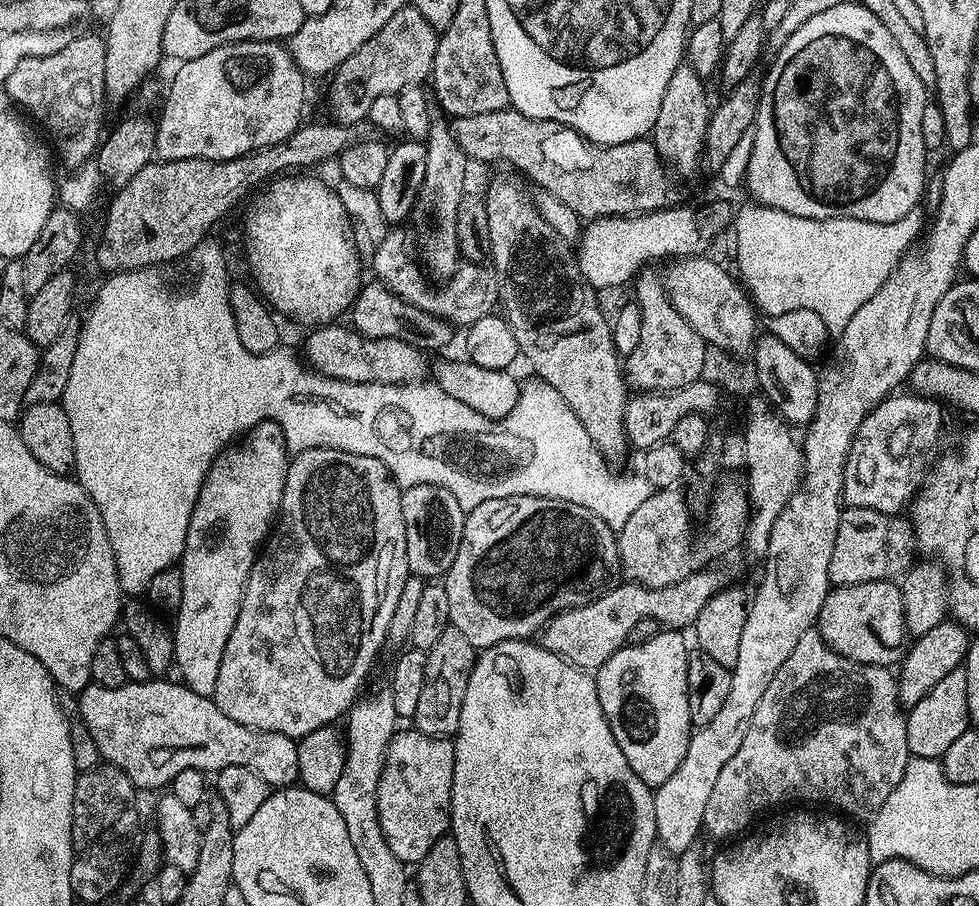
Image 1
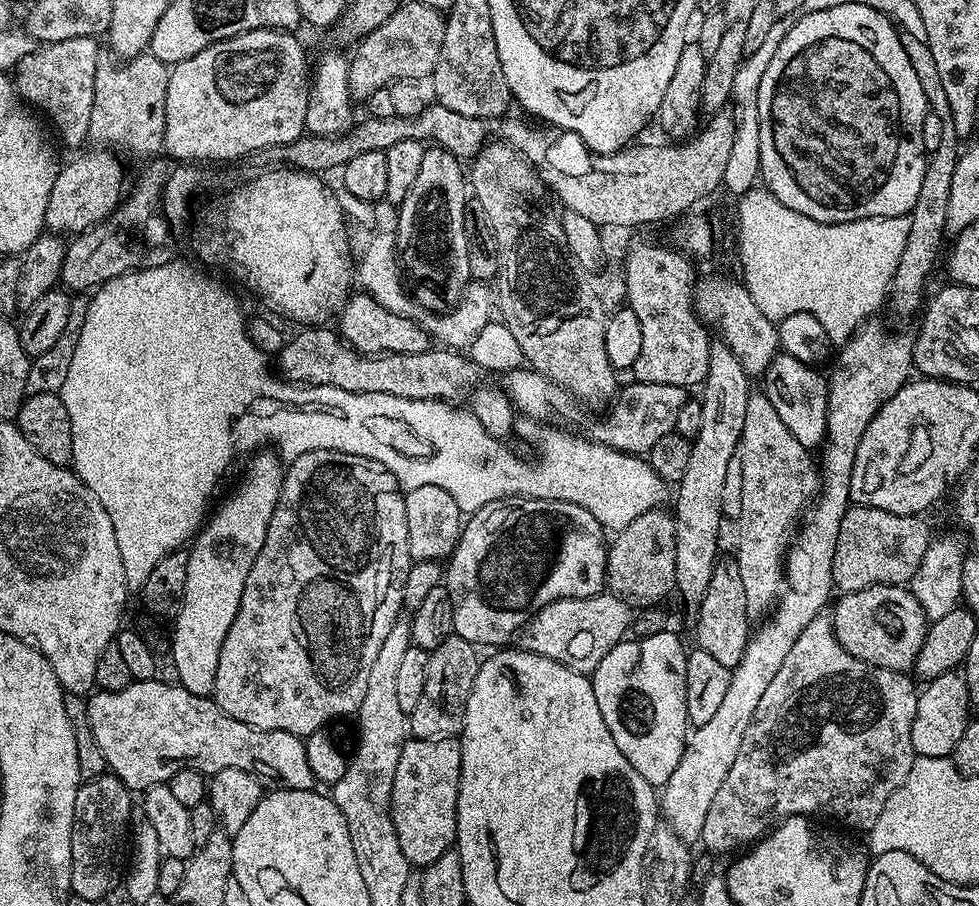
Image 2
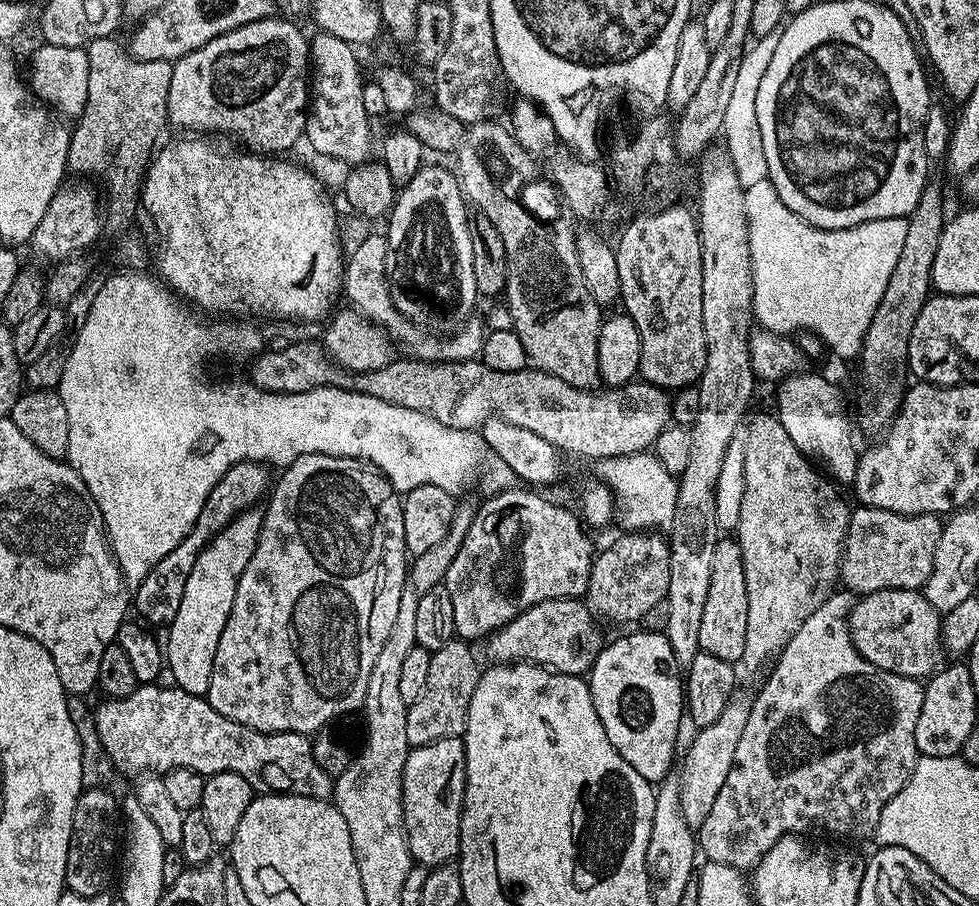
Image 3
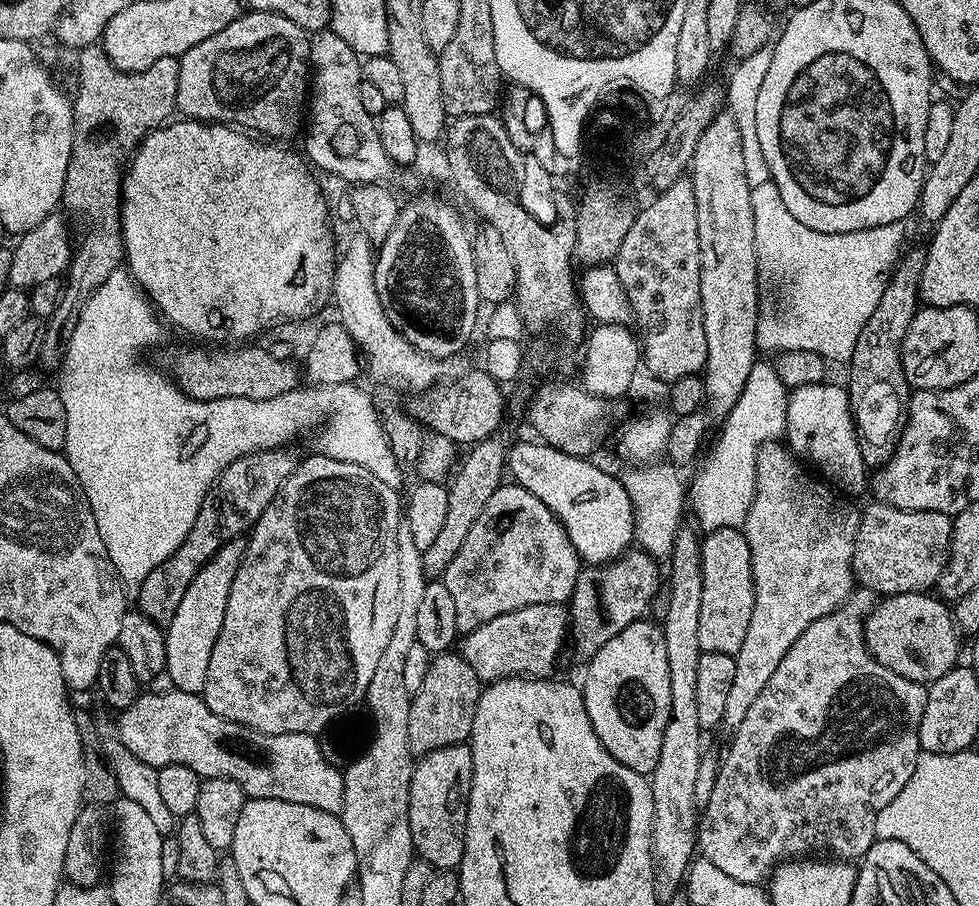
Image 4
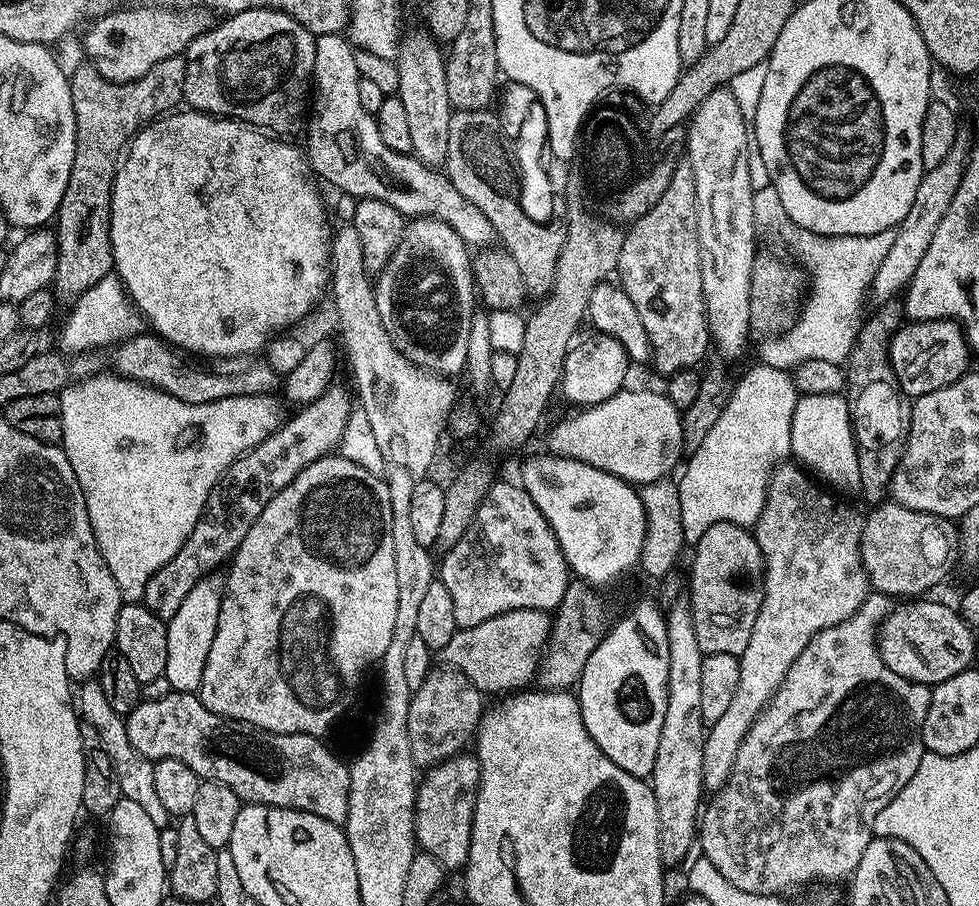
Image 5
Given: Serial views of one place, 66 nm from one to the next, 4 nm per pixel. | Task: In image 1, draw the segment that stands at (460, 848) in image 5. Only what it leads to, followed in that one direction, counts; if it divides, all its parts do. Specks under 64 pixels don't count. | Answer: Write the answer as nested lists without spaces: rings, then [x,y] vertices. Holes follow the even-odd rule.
[[[415,730],[397,731],[392,737],[388,753],[384,759],[382,778],[378,784],[378,822],[382,826],[382,834],[386,834],[386,842],[394,858],[398,858],[406,866],[415,866],[430,854],[438,838],[449,835],[452,822],[452,779],[454,778],[455,743],[442,736],[427,736]]]

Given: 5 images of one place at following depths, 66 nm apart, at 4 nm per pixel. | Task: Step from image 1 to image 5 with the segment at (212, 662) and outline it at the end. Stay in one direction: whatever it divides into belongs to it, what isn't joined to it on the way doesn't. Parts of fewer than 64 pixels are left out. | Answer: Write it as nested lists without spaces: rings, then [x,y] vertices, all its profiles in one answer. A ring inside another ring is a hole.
[[[205,582],[194,586],[190,594],[182,601],[182,606],[174,618],[167,621],[166,670],[164,677],[170,682],[174,692],[199,693],[202,682],[202,670],[206,668],[206,654],[210,654],[210,645],[214,642],[214,630],[218,628],[218,610],[222,588],[219,583]]]

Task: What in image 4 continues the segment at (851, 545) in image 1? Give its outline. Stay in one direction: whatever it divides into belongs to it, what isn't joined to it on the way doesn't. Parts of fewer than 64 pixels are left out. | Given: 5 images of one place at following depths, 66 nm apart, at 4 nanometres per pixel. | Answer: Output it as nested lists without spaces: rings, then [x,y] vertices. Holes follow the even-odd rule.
[[[887,502],[879,503],[865,507],[860,513],[852,559],[855,579],[859,583],[861,580],[865,589],[884,596],[928,592],[949,561],[953,517],[941,512],[911,512]]]

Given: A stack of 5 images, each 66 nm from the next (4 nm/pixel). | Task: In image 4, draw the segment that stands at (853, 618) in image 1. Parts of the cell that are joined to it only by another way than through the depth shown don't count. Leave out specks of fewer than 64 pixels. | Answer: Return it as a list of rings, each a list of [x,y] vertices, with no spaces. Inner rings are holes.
[[[928,592],[884,596],[864,622],[864,641],[874,659],[894,670],[894,674],[925,686],[961,663],[962,633],[956,626],[953,609],[943,599],[933,596]]]

